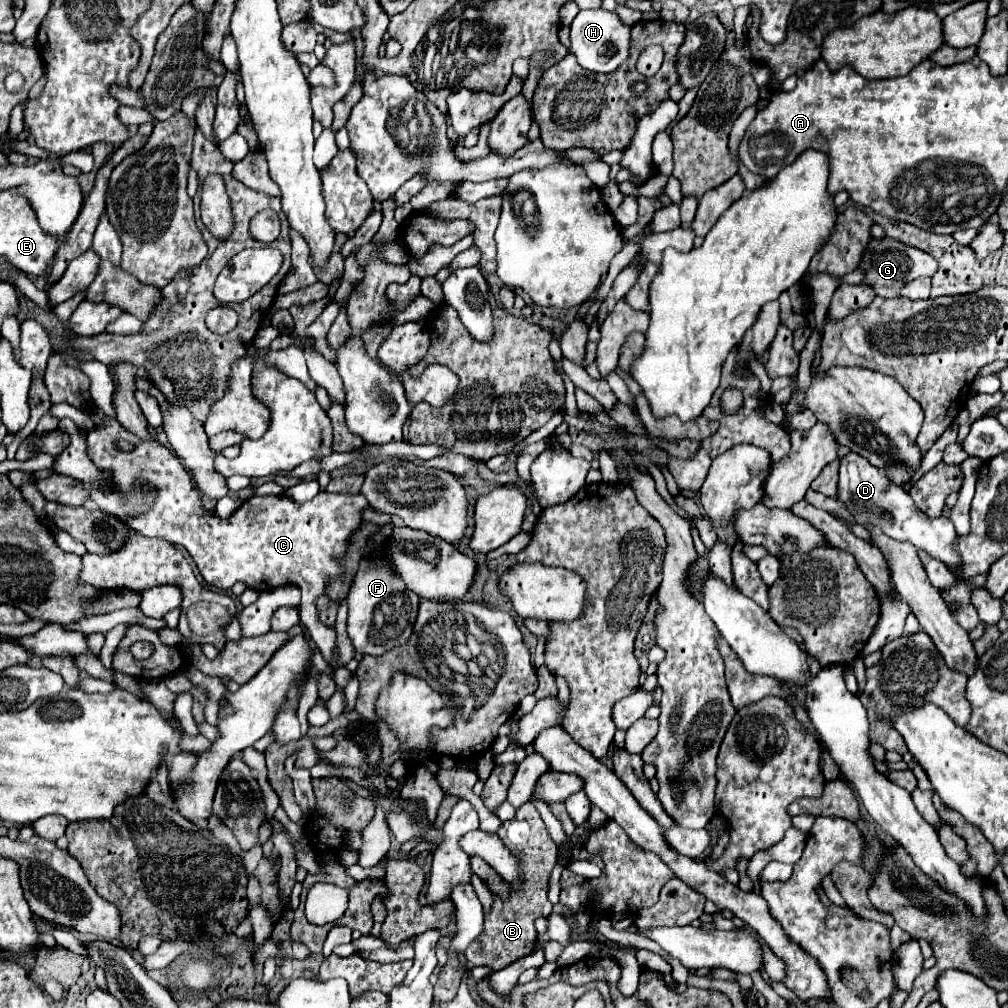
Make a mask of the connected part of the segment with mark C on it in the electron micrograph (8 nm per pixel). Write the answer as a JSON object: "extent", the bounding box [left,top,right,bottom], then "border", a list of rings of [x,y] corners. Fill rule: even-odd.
{"extent":[86,410,370,664],"border":[[[102,410],[90,414],[90,418],[96,428],[86,434],[88,456],[96,466],[110,468],[114,472],[114,490],[106,492],[92,486],[92,500],[104,512],[118,516],[138,534],[184,546],[208,586],[228,590],[242,580],[248,588],[264,592],[284,584],[296,584],[302,593],[301,623],[328,664],[334,664],[336,632],[320,622],[316,598],[326,594],[326,584],[334,576],[342,576],[342,564],[338,558],[346,554],[350,536],[358,532],[364,522],[362,514],[370,508],[362,492],[318,492],[304,504],[298,504],[286,496],[252,496],[228,520],[210,518],[202,508],[198,490],[192,488],[186,468],[172,450],[154,440],[142,442],[122,428],[116,418],[110,418],[108,424],[102,426]],[[120,440],[126,440],[134,448],[130,452],[122,452],[116,448]]]}

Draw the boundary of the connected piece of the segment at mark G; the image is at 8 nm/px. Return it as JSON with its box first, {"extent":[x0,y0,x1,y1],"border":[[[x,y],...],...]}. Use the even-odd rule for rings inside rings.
{"extent":[860,238,938,298],"border":[[[874,238],[864,254],[860,268],[866,270],[866,284],[872,286],[878,296],[896,298],[896,296],[900,296],[900,288],[904,284],[912,282],[918,276],[932,276],[936,272],[938,264],[930,254],[926,254],[918,248],[912,248],[912,246],[902,244],[898,240],[892,240],[892,238],[884,238],[884,240]]]}

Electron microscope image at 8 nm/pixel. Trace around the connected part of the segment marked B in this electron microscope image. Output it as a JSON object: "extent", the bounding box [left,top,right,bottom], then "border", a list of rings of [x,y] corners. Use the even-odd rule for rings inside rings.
{"extent":[464,822,558,970],"border":[[[504,822],[502,828],[498,830],[498,836],[504,840],[504,844],[512,850],[512,854],[516,854],[522,860],[524,890],[522,892],[512,890],[512,898],[508,902],[502,902],[498,898],[494,900],[494,908],[484,916],[484,932],[464,952],[470,968],[472,966],[488,966],[492,970],[502,970],[508,964],[516,962],[518,958],[532,954],[536,950],[534,920],[552,912],[552,904],[548,900],[548,878],[550,878],[550,872],[552,872],[552,868],[556,864],[556,856],[558,856],[558,848],[556,848],[554,840],[550,840],[544,824],[540,824],[538,828],[540,830],[536,832],[536,836],[530,836],[530,838],[510,836],[508,822]]]}

